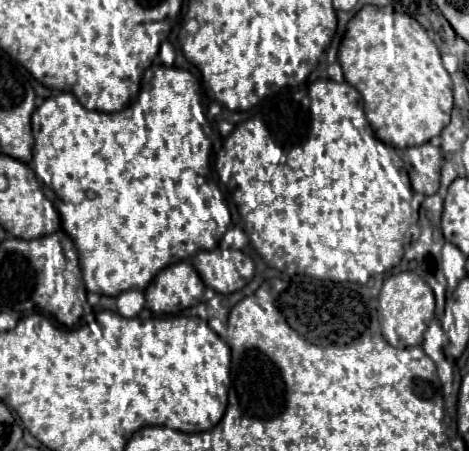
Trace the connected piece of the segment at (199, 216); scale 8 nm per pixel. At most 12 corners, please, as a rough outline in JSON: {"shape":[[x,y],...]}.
{"shape":[[190,71],[32,115],[86,289],[144,291],[231,225]]}

